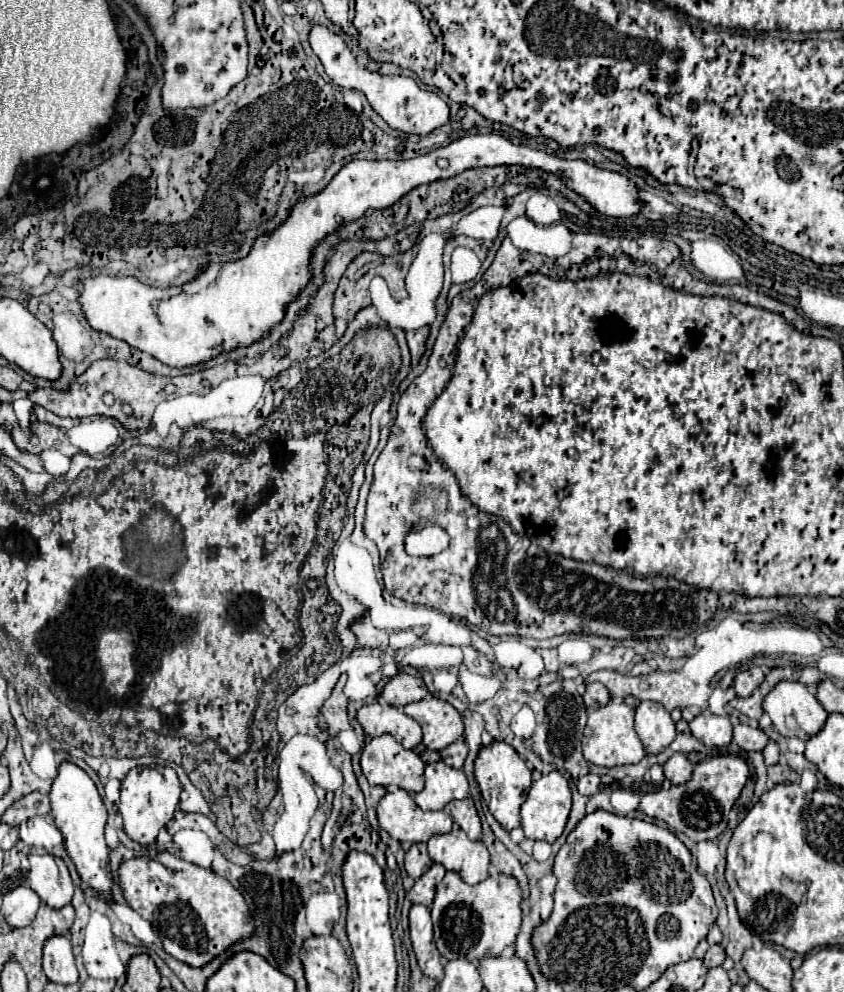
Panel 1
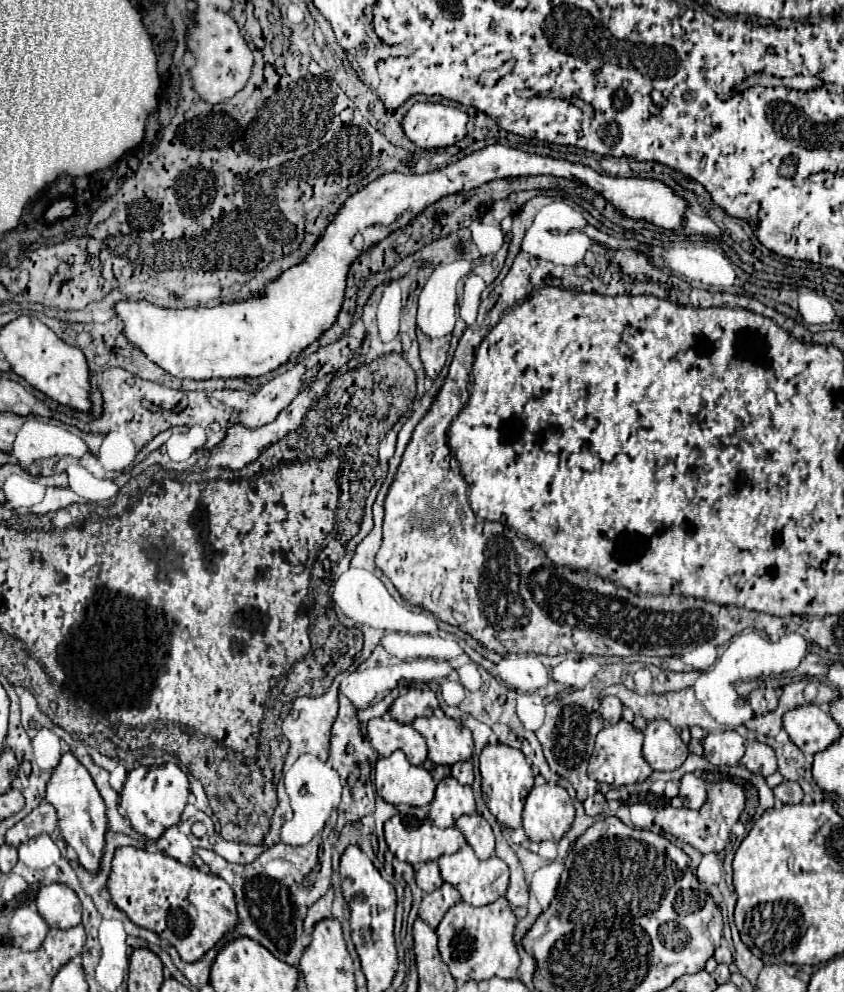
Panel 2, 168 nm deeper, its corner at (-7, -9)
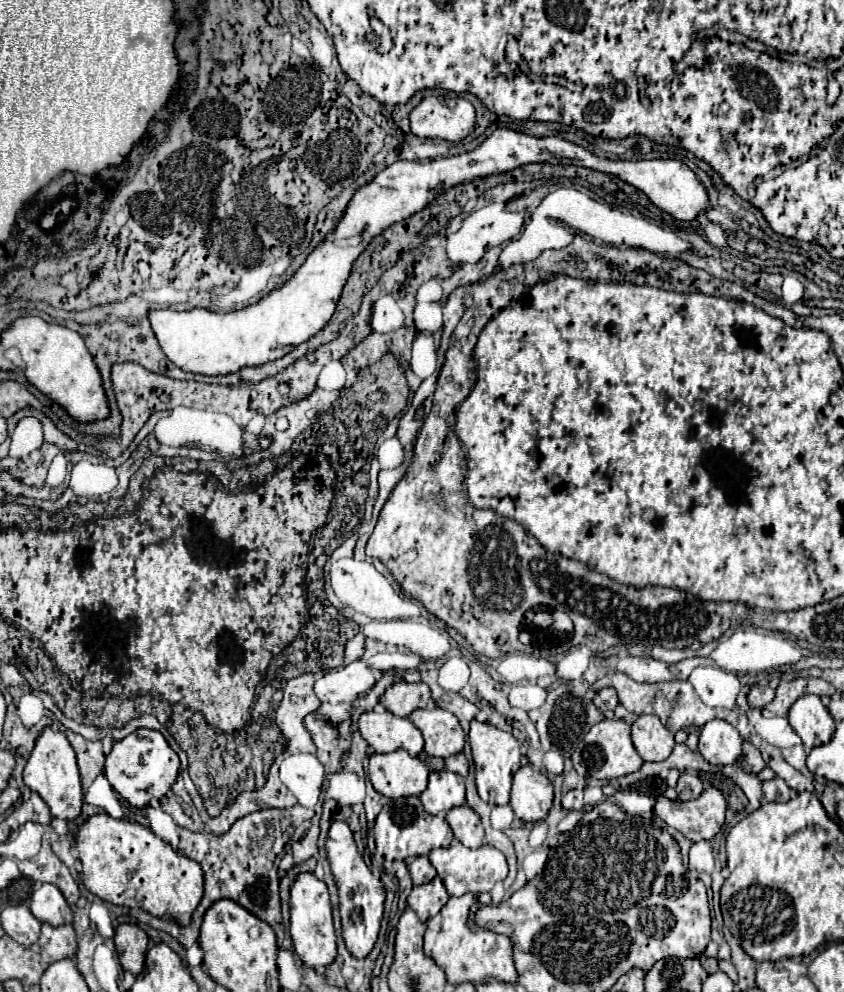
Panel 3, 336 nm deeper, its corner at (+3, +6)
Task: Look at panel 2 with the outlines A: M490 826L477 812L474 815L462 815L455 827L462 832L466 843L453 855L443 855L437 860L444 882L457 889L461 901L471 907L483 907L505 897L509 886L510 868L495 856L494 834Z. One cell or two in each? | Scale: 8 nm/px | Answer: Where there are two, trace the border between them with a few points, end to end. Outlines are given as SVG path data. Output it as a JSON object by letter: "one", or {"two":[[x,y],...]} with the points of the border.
{"A":{"two":[[466,842],[479,858],[484,859],[492,855],[494,856]]}}

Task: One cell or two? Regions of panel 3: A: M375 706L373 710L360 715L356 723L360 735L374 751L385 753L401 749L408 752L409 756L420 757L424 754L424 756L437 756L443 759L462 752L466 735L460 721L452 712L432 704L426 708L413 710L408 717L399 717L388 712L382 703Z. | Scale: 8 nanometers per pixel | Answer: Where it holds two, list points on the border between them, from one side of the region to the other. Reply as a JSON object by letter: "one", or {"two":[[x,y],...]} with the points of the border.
{"A":{"two":[[408,717],[422,736],[422,750],[424,753]]}}

